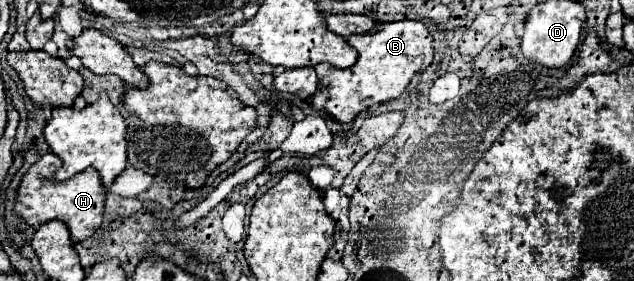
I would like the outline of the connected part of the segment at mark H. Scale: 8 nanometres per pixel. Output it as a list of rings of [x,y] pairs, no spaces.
[[[48,152],[26,172],[26,176],[20,182],[18,196],[16,196],[16,214],[22,216],[30,226],[36,226],[36,228],[50,220],[60,220],[68,226],[72,242],[82,242],[90,238],[102,224],[106,188],[100,180],[100,174],[92,168],[76,174],[74,178],[66,182],[54,182],[52,176],[60,166],[62,166],[60,158]]]

